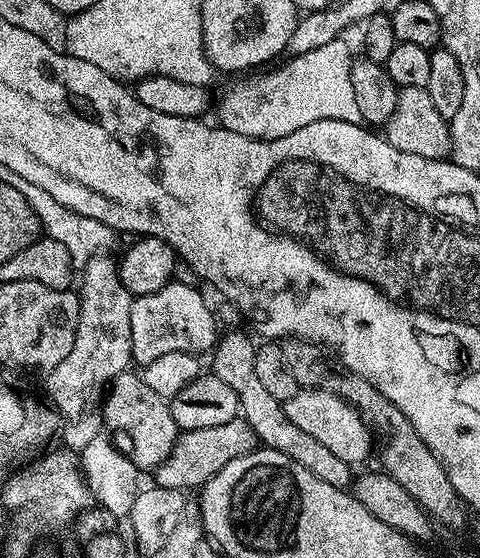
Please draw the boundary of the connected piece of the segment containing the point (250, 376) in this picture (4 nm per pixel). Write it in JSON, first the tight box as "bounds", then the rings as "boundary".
{"bounds":[211,331,355,488],"boundary":[[[229,331],[226,335],[224,332],[211,351],[211,356],[213,355],[211,373],[219,377],[219,381],[227,381],[227,385],[231,385],[237,398],[240,418],[245,419],[247,425],[251,425],[261,447],[269,447],[273,451],[291,457],[291,461],[303,465],[307,473],[315,473],[315,477],[319,477],[319,481],[327,481],[327,485],[348,488],[355,479],[354,468],[347,461],[343,461],[343,457],[335,457],[335,453],[331,453],[327,445],[315,441],[311,433],[299,429],[299,425],[291,425],[282,403],[271,397],[271,392],[261,384],[259,376],[255,373],[256,352],[254,340],[249,340],[241,331]]]}

